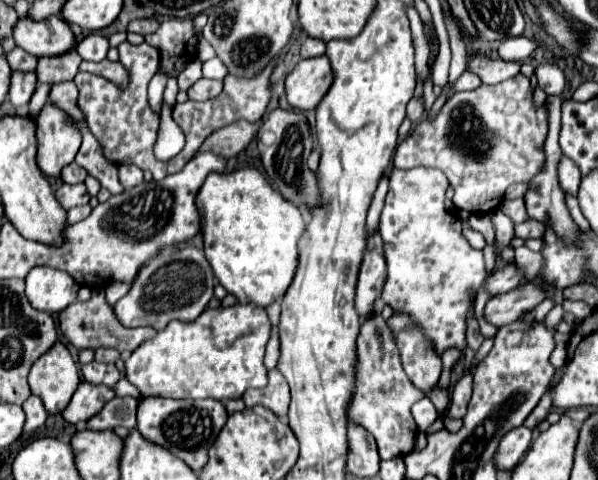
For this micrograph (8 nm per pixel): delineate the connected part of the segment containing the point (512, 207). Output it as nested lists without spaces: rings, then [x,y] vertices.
[[[518,197],[518,199],[504,199],[502,205],[500,205],[500,211],[506,213],[510,219],[514,219],[514,223],[524,223],[528,221],[528,213],[524,209],[524,197]]]

